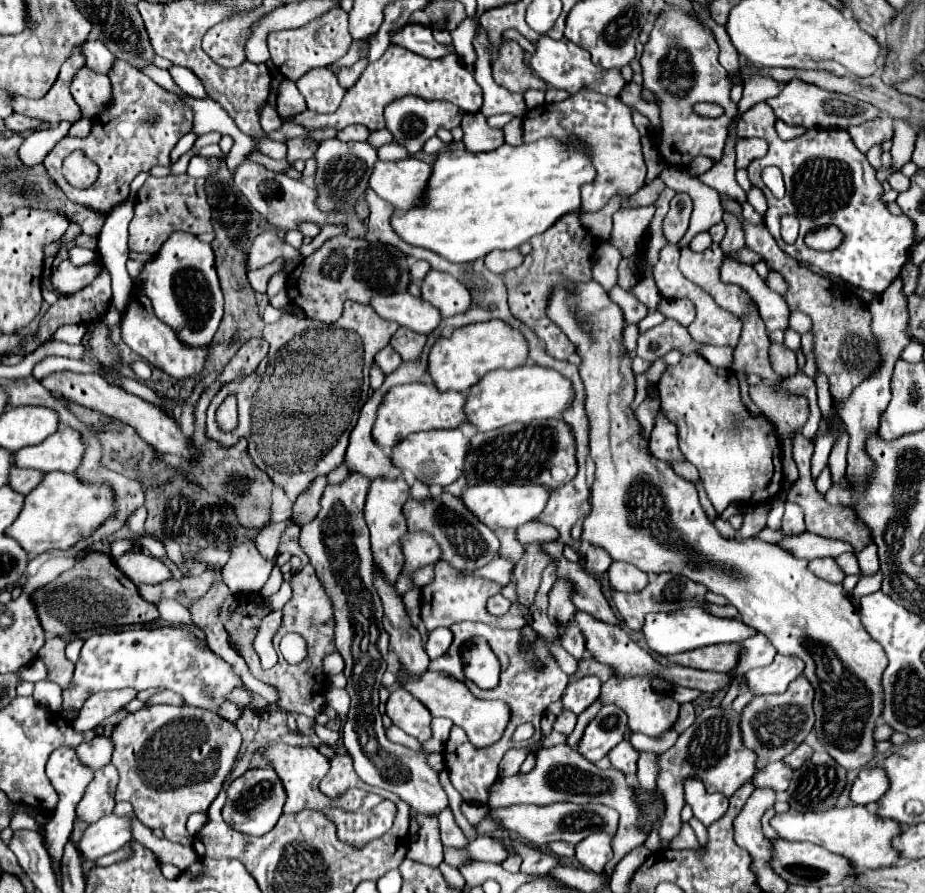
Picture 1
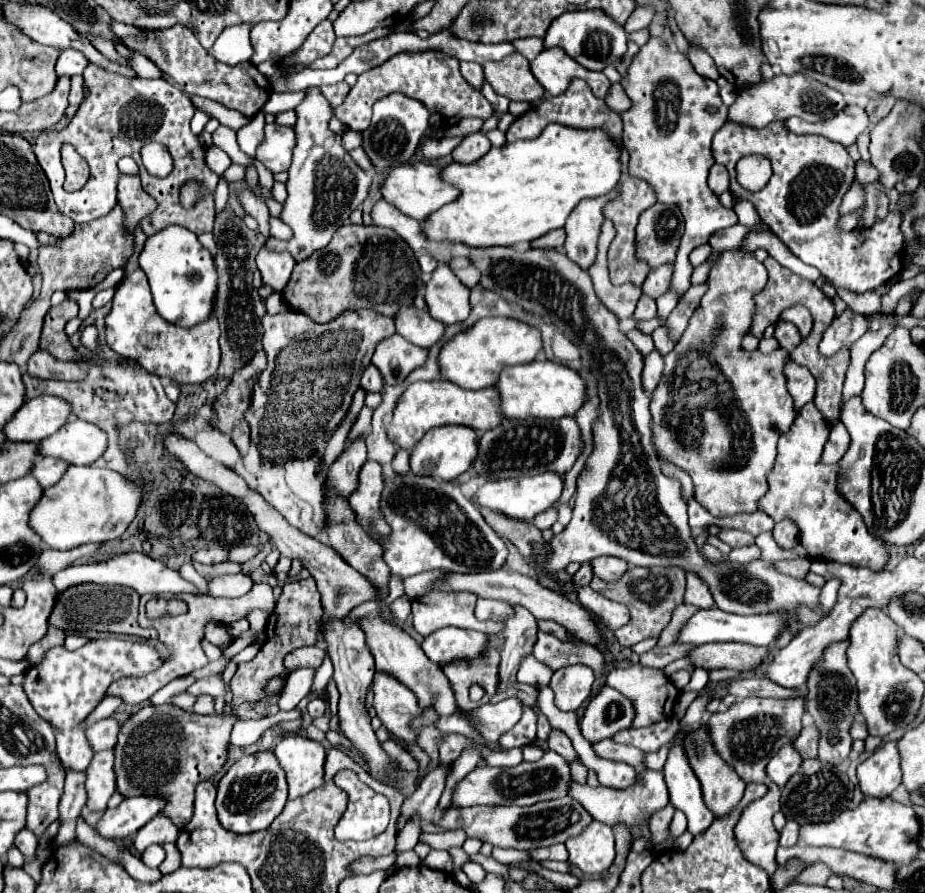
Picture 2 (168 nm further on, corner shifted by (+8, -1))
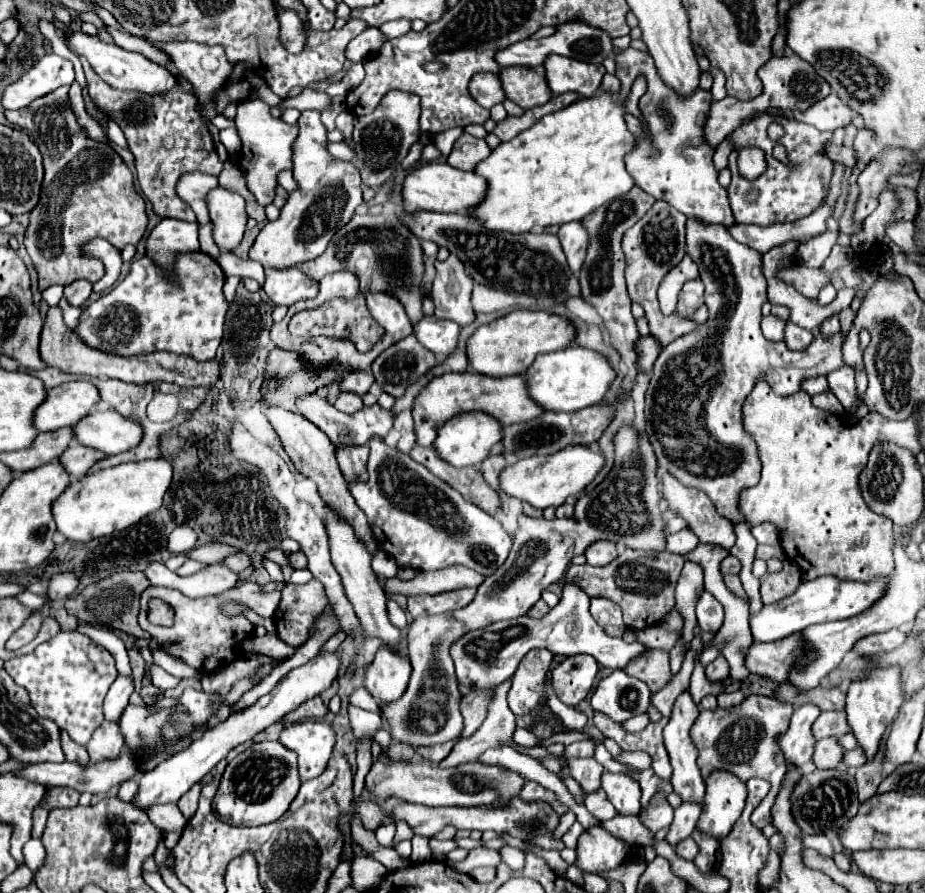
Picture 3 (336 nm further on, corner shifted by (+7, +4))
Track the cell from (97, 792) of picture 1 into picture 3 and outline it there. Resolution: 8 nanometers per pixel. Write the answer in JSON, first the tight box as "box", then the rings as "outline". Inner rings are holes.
{"box":[86,721,124,761],"outline":[[[104,721],[96,731],[94,737],[88,741],[86,751],[90,753],[90,761],[102,761],[102,757],[118,757],[122,751],[124,739],[116,723]]]}

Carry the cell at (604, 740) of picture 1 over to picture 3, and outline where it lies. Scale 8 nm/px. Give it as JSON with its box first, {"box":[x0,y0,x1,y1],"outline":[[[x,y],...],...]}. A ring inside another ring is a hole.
{"box":[590,671,650,723],"outline":[[[614,671],[598,683],[590,705],[594,711],[622,723],[634,715],[646,713],[650,705],[650,691],[642,681],[628,677],[624,671]]]}

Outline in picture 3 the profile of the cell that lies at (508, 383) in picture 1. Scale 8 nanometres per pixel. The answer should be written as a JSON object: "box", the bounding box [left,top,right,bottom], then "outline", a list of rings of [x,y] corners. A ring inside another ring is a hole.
{"box":[526,345,614,411],"outline":[[[570,345],[558,353],[538,355],[534,365],[526,371],[528,393],[542,405],[546,411],[578,411],[586,409],[588,405],[598,405],[604,395],[608,393],[608,385],[614,379],[614,371],[610,363],[596,351]]]}

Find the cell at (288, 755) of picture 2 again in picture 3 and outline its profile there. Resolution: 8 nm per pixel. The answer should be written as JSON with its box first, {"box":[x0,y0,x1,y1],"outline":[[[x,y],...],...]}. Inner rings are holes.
{"box":[278,721,334,781],"outline":[[[302,721],[282,729],[278,739],[286,749],[298,755],[300,781],[318,777],[330,759],[334,747],[334,731],[324,721]]]}

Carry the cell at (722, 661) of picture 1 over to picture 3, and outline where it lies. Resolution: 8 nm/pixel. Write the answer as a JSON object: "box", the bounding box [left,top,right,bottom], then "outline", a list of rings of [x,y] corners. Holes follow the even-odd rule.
{"box":[744,635,806,683],"outline":[[[790,635],[774,643],[752,643],[744,651],[746,667],[750,673],[770,677],[774,683],[788,679],[788,669],[794,665],[804,665],[806,659],[800,657],[802,635]]]}

